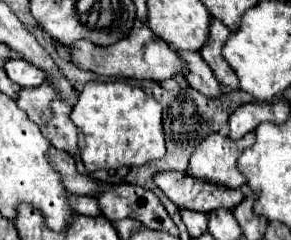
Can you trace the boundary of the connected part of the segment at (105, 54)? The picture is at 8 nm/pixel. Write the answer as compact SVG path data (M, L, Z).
M135 21L131 33L113 45L101 47L81 39L77 41L77 45L73 45L73 49L67 49L67 51L79 69L93 71L103 77L133 77L133 79L165 81L165 79L171 79L173 75L183 75L183 61L177 55L177 51L173 51L163 39L155 37L153 31L141 21Z

